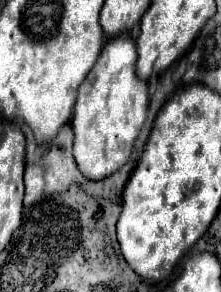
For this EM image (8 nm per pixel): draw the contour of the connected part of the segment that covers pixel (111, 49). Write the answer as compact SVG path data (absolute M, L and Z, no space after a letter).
M129 34L109 38L99 54L99 60L83 80L75 102L71 126L75 132L75 162L85 178L101 180L117 172L131 156L135 138L147 116L149 88L135 72L135 40Z

